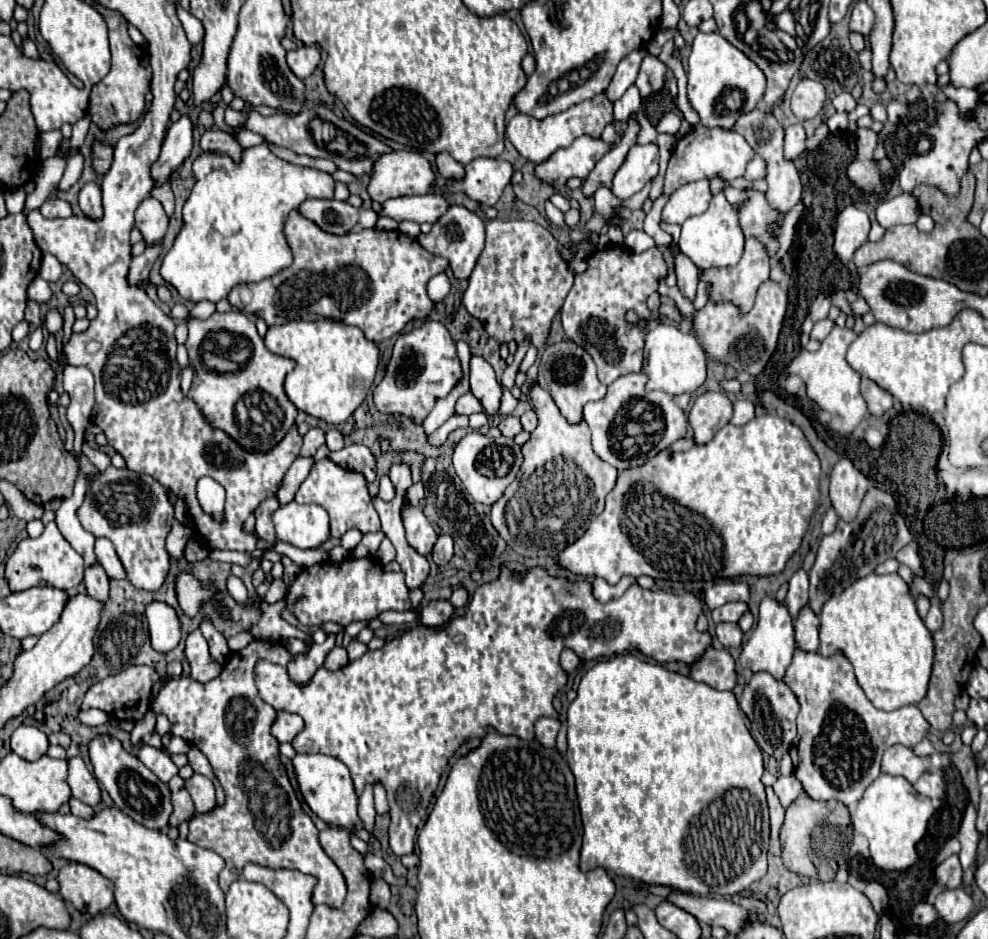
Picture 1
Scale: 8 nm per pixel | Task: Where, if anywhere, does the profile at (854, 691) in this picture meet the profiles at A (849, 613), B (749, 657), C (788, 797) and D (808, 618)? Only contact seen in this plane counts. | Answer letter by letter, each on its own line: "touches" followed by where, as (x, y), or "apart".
A: touches (860, 685)
B: touches (789, 664)
C: touches (799, 780)
D: touches (806, 650)

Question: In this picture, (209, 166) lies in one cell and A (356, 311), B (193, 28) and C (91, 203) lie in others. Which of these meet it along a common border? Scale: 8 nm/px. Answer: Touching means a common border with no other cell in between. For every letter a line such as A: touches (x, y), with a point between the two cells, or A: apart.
A: touches (279, 270)
B: apart
C: apart

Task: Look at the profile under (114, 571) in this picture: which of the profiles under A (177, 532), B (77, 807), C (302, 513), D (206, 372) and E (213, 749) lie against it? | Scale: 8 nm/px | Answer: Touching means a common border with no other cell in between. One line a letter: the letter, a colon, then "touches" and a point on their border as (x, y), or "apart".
A: apart
B: apart
C: apart
D: apart
E: apart

